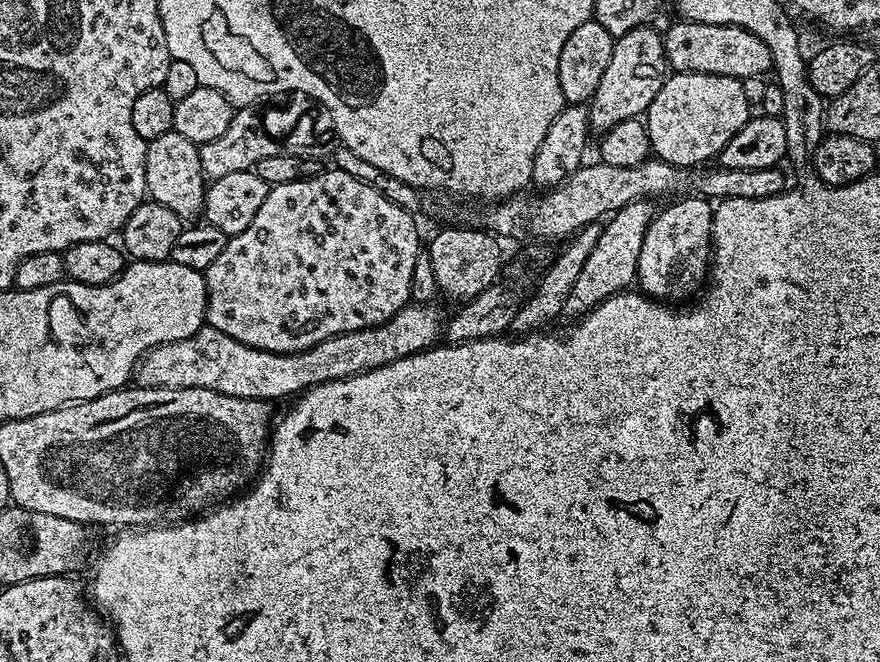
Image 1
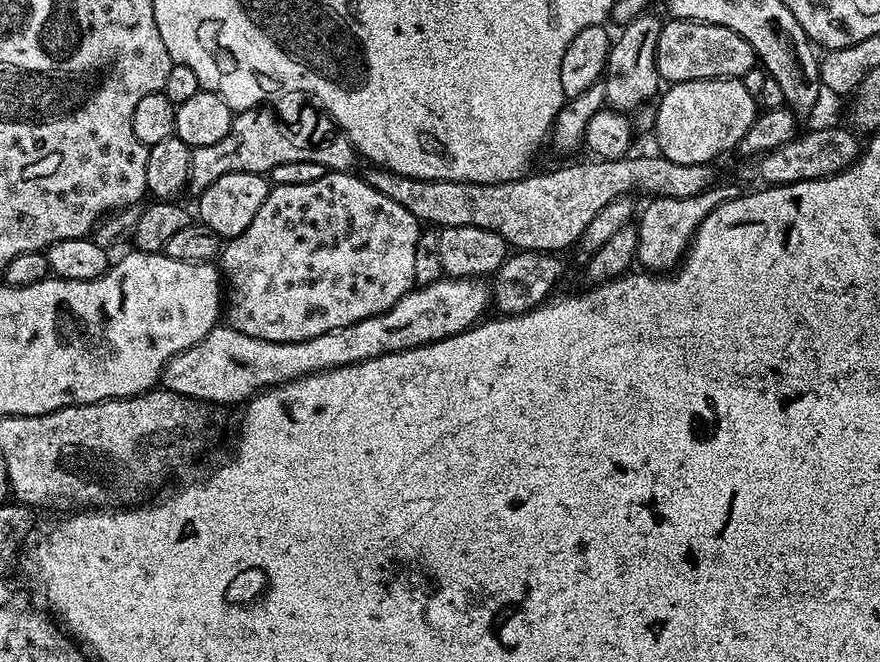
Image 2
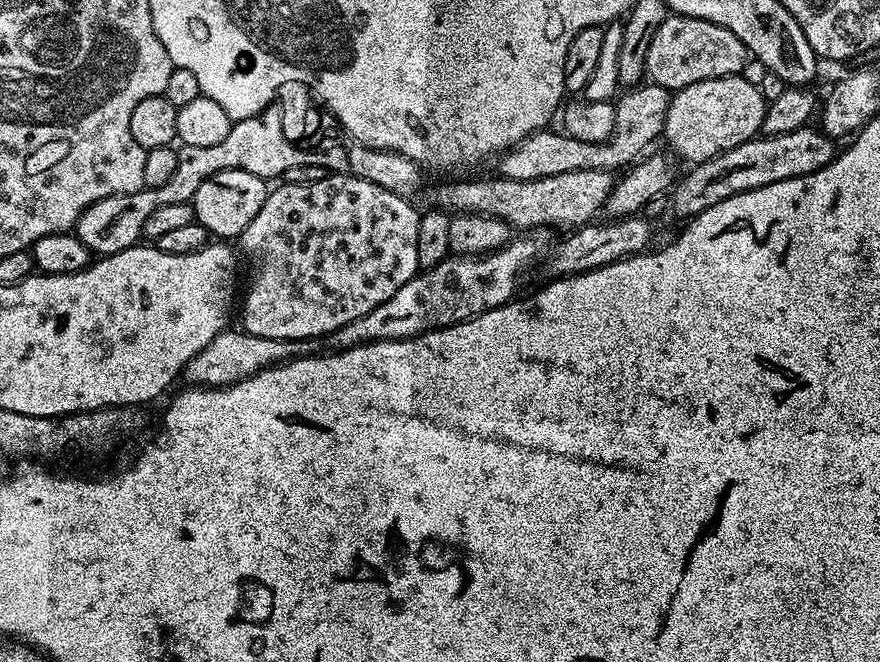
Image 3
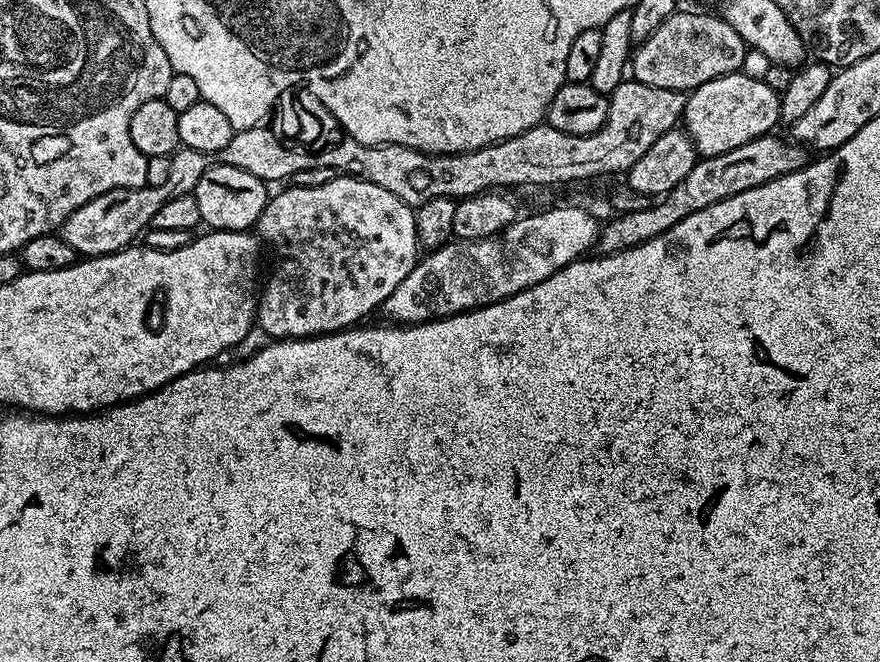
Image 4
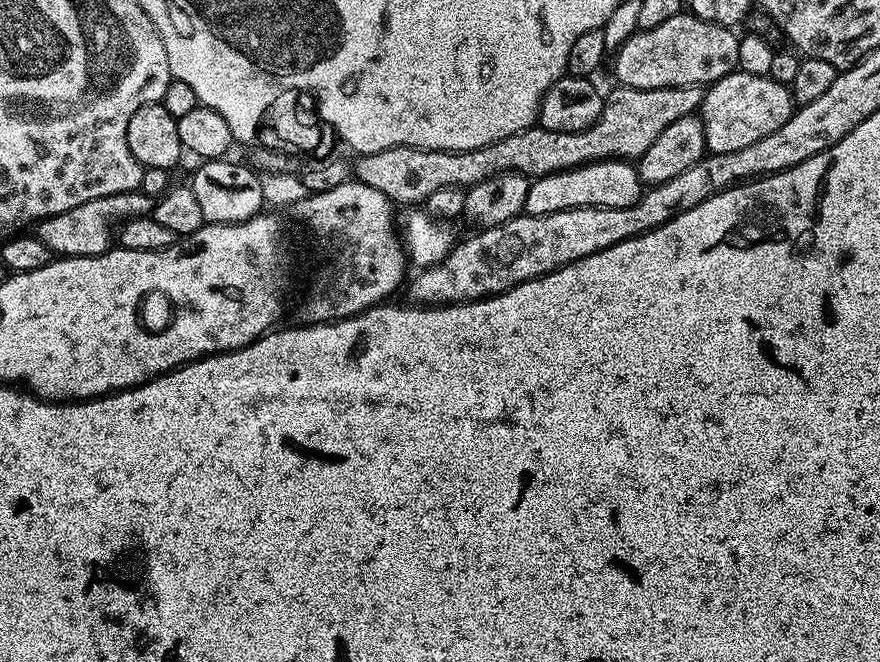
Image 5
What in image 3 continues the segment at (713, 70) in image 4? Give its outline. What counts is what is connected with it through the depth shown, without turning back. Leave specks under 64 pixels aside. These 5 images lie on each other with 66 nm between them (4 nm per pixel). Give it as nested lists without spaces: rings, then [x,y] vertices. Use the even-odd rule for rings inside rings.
[[[670,14],[662,26],[658,26],[658,34],[650,38],[650,51],[646,54],[646,76],[651,83],[669,90],[694,86],[694,82],[706,82],[714,78],[739,76],[748,64],[750,53],[737,35],[732,34],[725,26],[716,25],[712,21]]]

